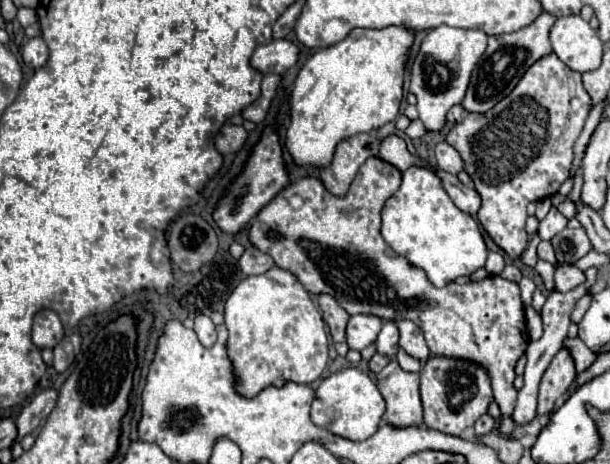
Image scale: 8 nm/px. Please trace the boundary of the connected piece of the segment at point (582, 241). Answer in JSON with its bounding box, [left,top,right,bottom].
[553,227,591,265]

